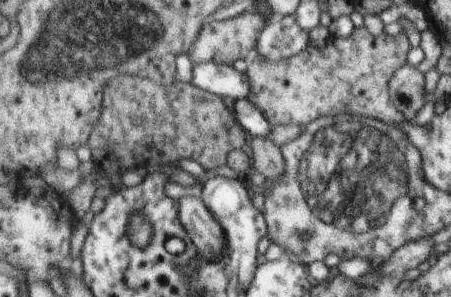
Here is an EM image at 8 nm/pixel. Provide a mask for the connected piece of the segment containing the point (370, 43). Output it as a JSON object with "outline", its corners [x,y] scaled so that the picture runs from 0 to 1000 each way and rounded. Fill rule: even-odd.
{"outline":[[[807,84],[787,94],[783,114],[769,128],[736,121],[721,162],[690,145],[647,199],[603,212],[585,185],[572,182],[572,192],[550,226],[550,246],[565,290],[552,330],[585,377],[603,424],[652,414],[676,431],[714,394],[754,384],[796,384],[836,394],[838,404],[858,407],[863,418],[896,418],[905,401],[869,327],[867,273],[876,266],[885,232],[907,219],[905,178],[914,162],[914,145],[898,108],[880,121],[851,108],[836,121],[816,98],[816,88]]]}

